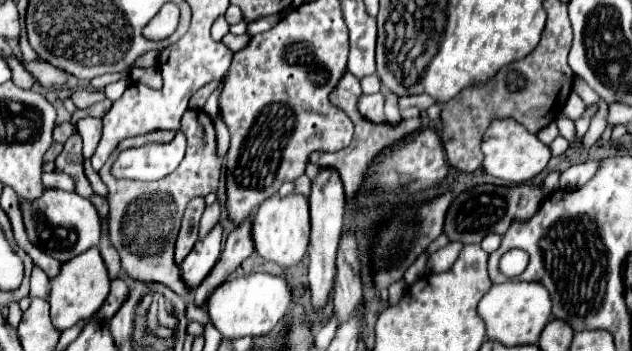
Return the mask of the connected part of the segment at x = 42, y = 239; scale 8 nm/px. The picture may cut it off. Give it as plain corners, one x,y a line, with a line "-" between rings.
46,189
38,201
28,203
22,199
20,205
22,205
22,217
24,217
24,225
30,241
40,251
48,253
60,263
70,261
72,257
92,247
98,247
100,235
102,235
100,217
96,209
90,205
90,201
80,197
78,193
68,193
62,189

